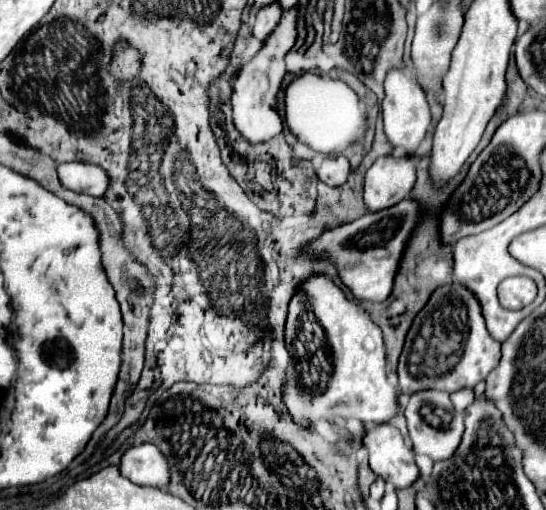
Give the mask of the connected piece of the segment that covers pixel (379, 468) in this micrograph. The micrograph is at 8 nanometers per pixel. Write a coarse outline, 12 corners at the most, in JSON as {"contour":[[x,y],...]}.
{"contour":[[396,426],[366,432],[370,468],[396,490],[420,478]]}

